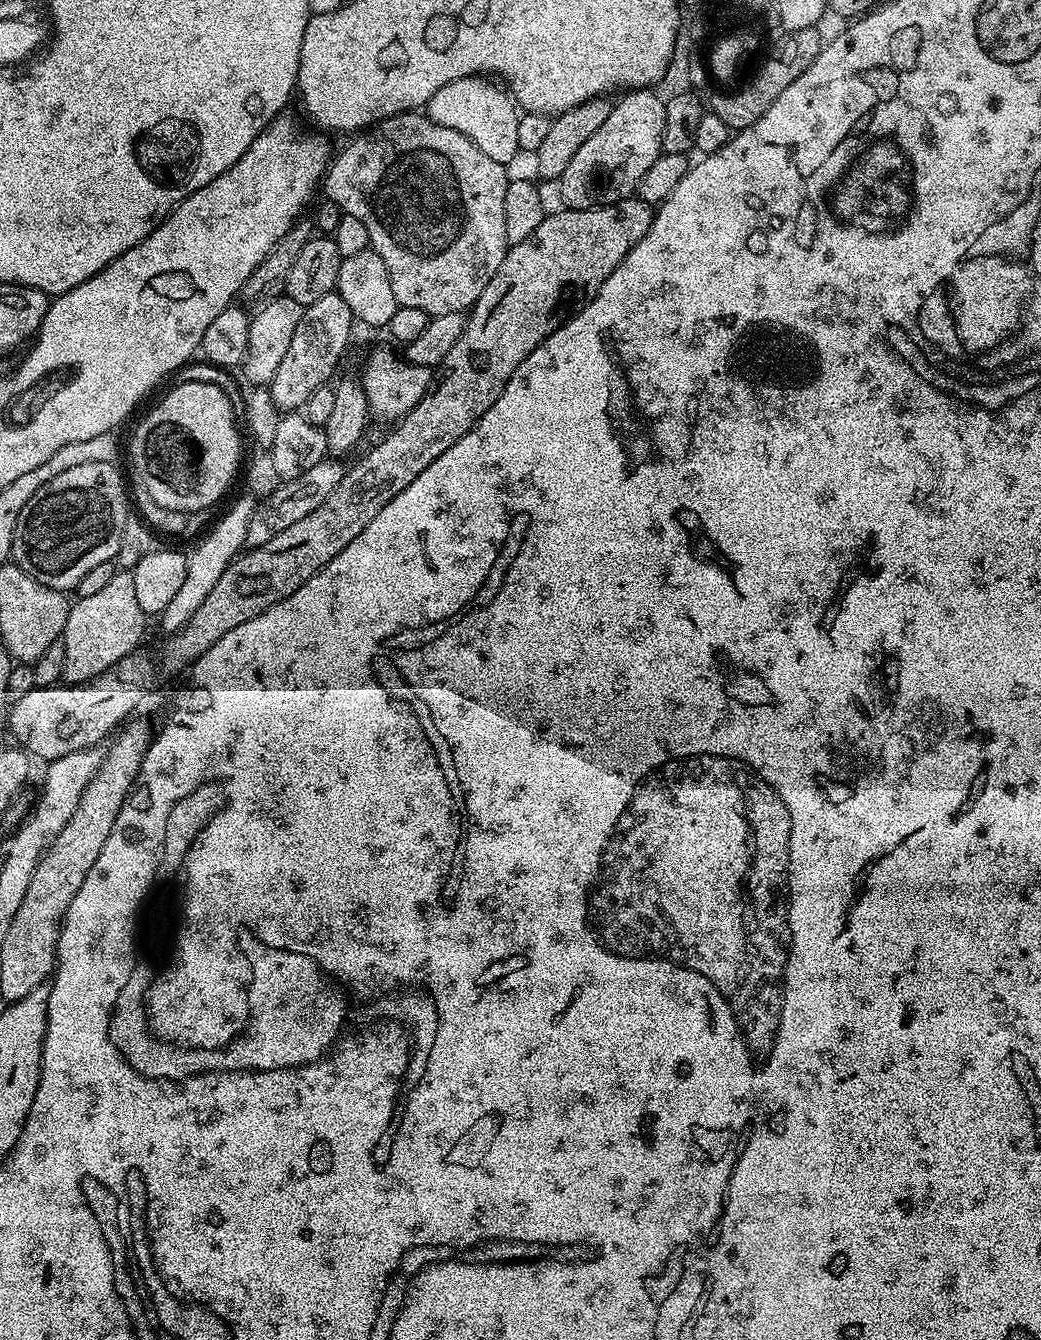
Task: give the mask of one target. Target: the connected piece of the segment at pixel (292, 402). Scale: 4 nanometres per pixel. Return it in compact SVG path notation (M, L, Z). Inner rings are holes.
M332 291L322 294L318 302L307 305L302 314L302 322L294 330L294 338L286 350L278 371L274 373L270 385L272 401L278 406L281 413L300 412L304 403L314 394L314 390L325 387L328 380L336 372L344 351L348 348L348 339L352 336L354 321L350 314L350 306L340 297L340 293Z

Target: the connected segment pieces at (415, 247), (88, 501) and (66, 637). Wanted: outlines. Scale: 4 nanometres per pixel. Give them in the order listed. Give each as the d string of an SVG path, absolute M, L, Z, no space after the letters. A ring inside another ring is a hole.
M419 111L399 112L397 116L381 120L379 125L373 127L367 134L360 134L349 140L352 141L337 156L335 153L331 157L328 171L324 173L322 181L323 195L333 200L341 208L343 215L362 218L363 224L366 225L366 234L370 234L371 251L376 252L378 258L386 262L386 270L390 270L390 286L394 286L394 298L401 308L415 306L417 310L426 310L429 318L455 312L467 313L482 294L482 290L486 290L486 282L490 282L498 266L502 266L502 258L510 247L506 238L506 214L502 214L506 186L510 179L509 169L494 162L490 154L482 154L482 150L478 150L478 146L466 134L450 130L450 126L438 126L438 122L434 122L427 114L421 114Z
M86 462L83 466L74 466L58 474L58 478L50 478L50 482L46 482L46 486L42 486L42 490L38 490L38 494L34 494L26 506L22 506L22 514L18 514L12 539L11 563L26 570L26 574L42 582L42 586L67 593L82 582L82 577L93 566L107 560L115 561L118 542L122 542L122 530L130 515L130 496L124 493L124 480L116 467L115 463Z
M117 570L101 592L79 597L68 609L62 637L63 679L68 684L84 684L108 668L113 668L122 658L133 655L144 636L144 620L146 614L142 606L138 606L138 594L134 590L131 571Z

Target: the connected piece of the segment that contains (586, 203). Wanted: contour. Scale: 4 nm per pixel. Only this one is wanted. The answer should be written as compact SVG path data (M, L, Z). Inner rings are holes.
M637 88L623 93L619 101L613 103L610 118L602 122L602 126L595 134L590 134L586 142L574 154L570 166L561 174L558 181L560 200L564 208L600 208L604 204L616 204L619 200L627 200L635 193L640 184L642 174L654 166L654 162L664 152L662 146L662 126L666 126L666 106L661 97L656 97L655 91L648 88Z

